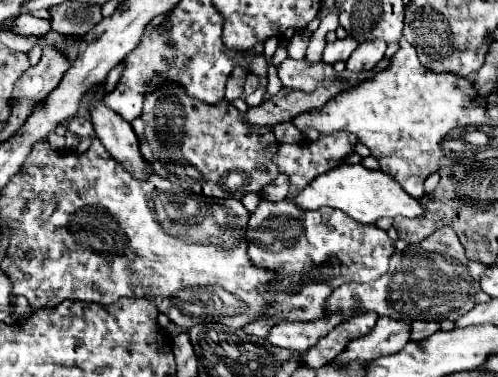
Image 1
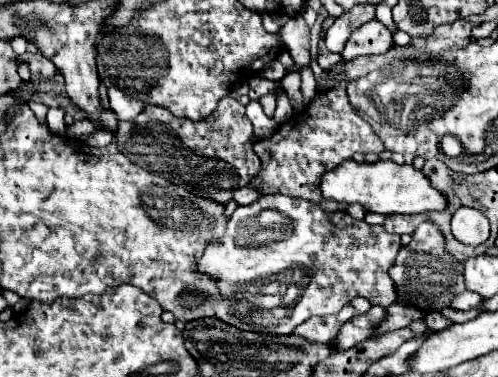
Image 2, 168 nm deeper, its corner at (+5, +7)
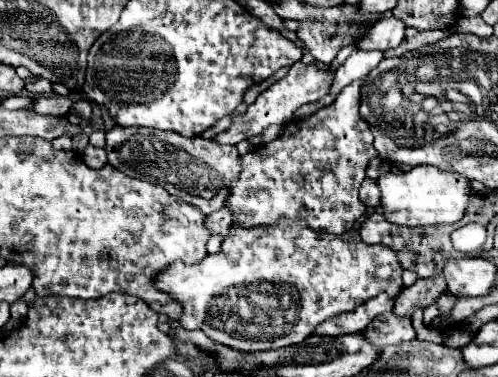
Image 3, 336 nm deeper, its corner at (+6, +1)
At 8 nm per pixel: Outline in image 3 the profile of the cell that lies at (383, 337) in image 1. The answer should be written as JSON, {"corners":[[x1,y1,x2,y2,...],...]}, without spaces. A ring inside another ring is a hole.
{"corners":[[443,276,419,278,413,286,403,288,401,294,395,298,395,314,413,314,417,306,427,308,445,288,447,286]]}

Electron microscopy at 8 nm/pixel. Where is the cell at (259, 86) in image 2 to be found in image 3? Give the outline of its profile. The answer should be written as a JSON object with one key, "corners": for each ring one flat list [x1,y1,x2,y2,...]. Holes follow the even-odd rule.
{"corners":[[301,61,291,66,285,78,281,78,279,82,275,82,275,84,266,89,265,92,261,92,261,94,257,96,257,100,247,108,245,114,233,116,231,126,229,126,225,132,215,134,213,140,215,140,217,144,235,146,235,144,239,144,241,140,247,140,247,138,251,138,251,136,261,134,261,130,265,130,265,128,271,126,271,124,277,124,277,126,287,124,287,122,291,120,293,112,295,112,299,106,309,104,309,102,317,102,317,100,321,100,323,96,327,96,335,76,333,72,329,72,329,70,323,71,313,66,315,65,304,64]]}

